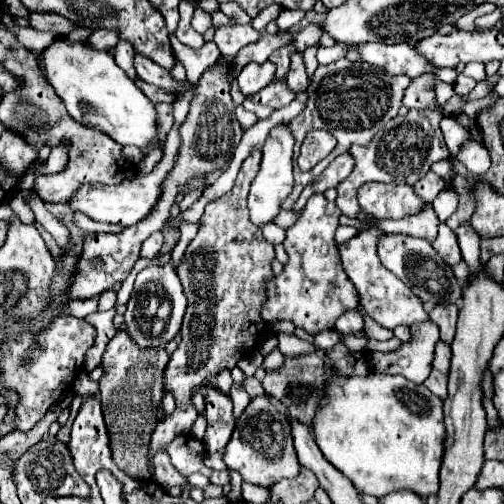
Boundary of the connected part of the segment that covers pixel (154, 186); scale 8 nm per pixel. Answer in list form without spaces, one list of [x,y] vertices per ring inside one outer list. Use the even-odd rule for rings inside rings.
[[[194,84],[187,93],[183,94],[181,99],[177,99],[173,103],[174,108],[174,125],[167,135],[167,147],[165,147],[165,153],[163,153],[163,159],[157,163],[157,167],[149,173],[149,175],[137,175],[133,179],[125,179],[123,183],[119,185],[83,185],[75,197],[71,199],[71,207],[75,211],[81,211],[85,215],[89,215],[91,219],[99,221],[99,223],[113,223],[113,225],[119,225],[119,227],[131,227],[131,225],[137,225],[141,223],[157,205],[159,201],[159,193],[161,193],[161,187],[163,187],[163,179],[167,175],[167,171],[171,171],[173,163],[175,163],[175,155],[178,153],[178,149],[181,143],[179,128],[185,121],[189,109],[190,102],[193,98],[193,93],[197,88],[197,84]]]

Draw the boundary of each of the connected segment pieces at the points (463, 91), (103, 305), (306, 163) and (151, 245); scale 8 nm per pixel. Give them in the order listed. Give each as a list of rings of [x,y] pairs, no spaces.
[[[459,75],[459,79],[457,79],[457,85],[455,85],[455,91],[459,93],[459,95],[467,95],[473,87],[477,85],[477,81],[475,79],[471,79],[471,77],[465,77],[465,75]]]
[[[111,289],[111,291],[105,291],[101,297],[99,297],[99,311],[109,311],[113,309],[117,303],[117,293]]]
[[[309,131],[299,153],[299,169],[309,171],[321,159],[325,159],[335,147],[335,137],[329,131]]]
[[[153,233],[145,239],[143,243],[143,251],[141,251],[141,257],[155,257],[161,249],[161,243],[163,243],[163,233]]]

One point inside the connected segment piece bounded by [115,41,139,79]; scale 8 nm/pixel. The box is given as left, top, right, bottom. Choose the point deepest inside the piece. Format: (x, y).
(124, 53)

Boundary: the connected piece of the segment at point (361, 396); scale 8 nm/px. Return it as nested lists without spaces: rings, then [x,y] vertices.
[[[371,373],[367,377],[337,377],[329,387],[327,403],[321,399],[321,411],[313,423],[315,441],[333,467],[337,467],[351,483],[367,495],[385,497],[389,493],[411,489],[427,499],[439,491],[439,469],[445,453],[443,401],[425,385],[415,385],[401,375]]]

